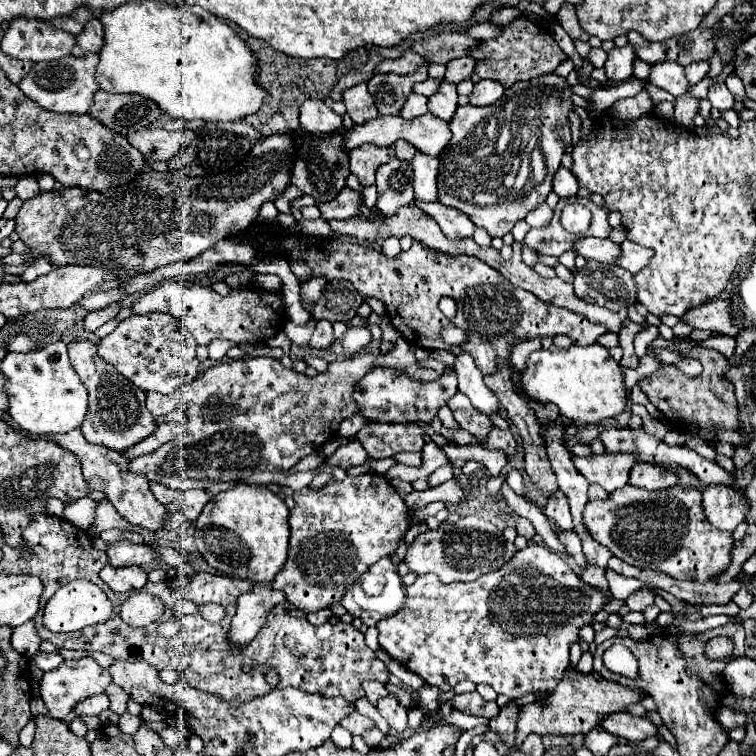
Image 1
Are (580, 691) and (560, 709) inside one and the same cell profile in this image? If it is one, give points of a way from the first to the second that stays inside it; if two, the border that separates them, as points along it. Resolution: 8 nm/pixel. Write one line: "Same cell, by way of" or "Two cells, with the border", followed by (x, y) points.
Same cell, by way of (571, 701)

